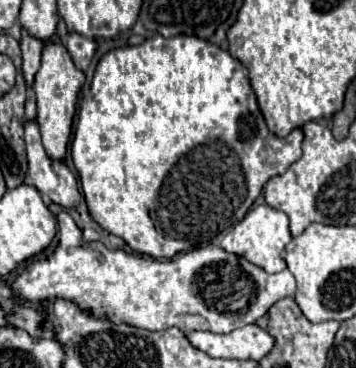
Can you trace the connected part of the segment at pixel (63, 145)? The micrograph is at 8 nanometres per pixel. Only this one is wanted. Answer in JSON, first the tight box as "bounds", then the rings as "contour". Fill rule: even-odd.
{"bounds":[32,43,84,161],"contour":[[[48,43],[42,51],[42,67],[36,73],[36,81],[34,81],[32,89],[36,93],[36,107],[38,107],[36,123],[38,123],[38,129],[42,135],[44,149],[46,149],[48,157],[52,157],[56,161],[64,161],[64,157],[66,157],[66,149],[68,149],[68,141],[70,141],[70,133],[72,133],[72,119],[76,113],[76,101],[78,101],[82,83],[84,83],[84,73],[74,67],[66,47]]]}

